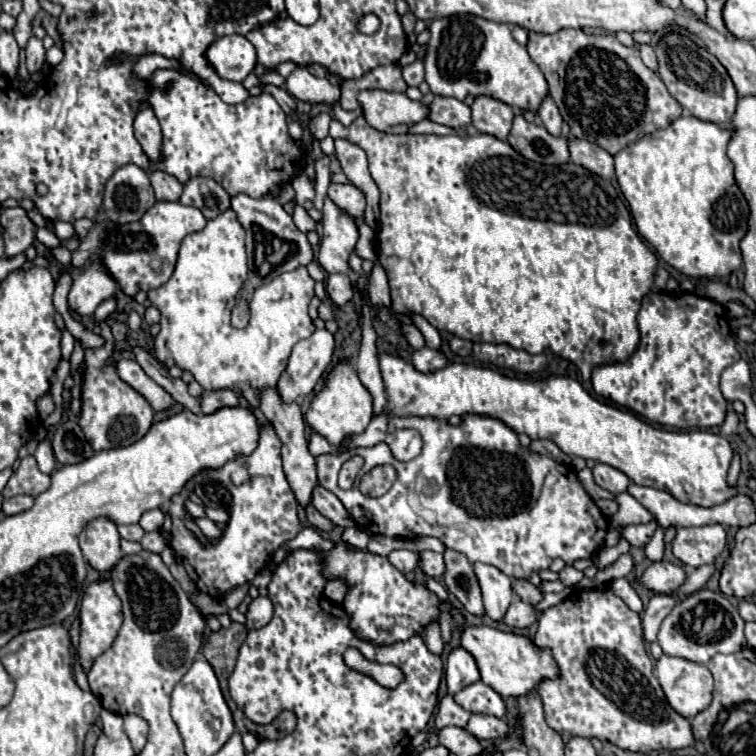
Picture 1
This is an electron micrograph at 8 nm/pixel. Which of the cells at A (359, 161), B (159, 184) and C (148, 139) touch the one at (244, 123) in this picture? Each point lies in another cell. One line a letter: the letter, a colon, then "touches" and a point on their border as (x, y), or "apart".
A: apart
B: touches (169, 174)
C: touches (159, 126)

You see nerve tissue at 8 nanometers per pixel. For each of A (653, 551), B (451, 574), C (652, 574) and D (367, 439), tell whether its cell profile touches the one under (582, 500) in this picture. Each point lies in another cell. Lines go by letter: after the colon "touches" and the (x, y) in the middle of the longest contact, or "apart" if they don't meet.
A: apart
B: touches (462, 553)
C: apart
D: touches (363, 446)

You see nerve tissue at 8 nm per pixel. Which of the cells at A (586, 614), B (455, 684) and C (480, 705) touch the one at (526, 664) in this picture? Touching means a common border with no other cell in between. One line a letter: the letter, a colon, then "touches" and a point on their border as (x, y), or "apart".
A: touches (554, 661)
B: touches (474, 659)
C: touches (493, 688)

